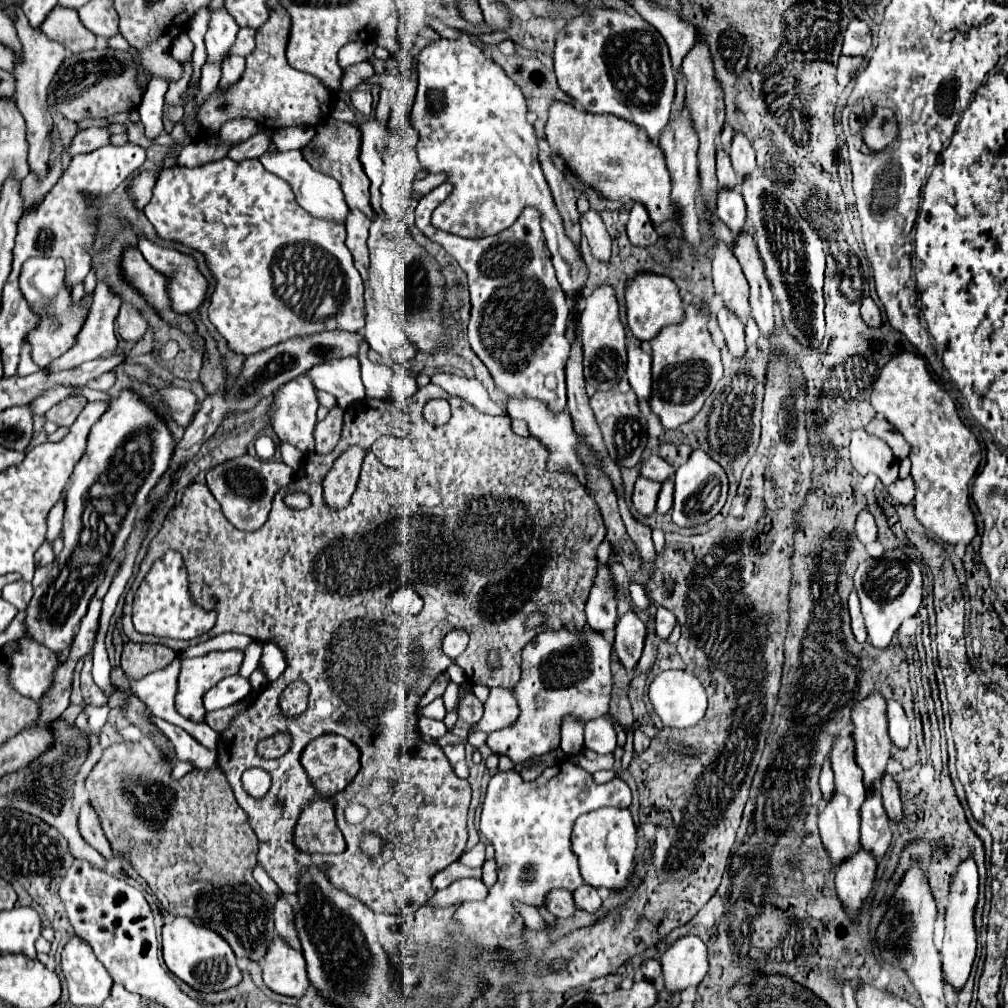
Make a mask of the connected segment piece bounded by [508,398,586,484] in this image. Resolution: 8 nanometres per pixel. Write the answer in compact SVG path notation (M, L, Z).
M508 398L508 414L512 418L522 418L528 422L530 434L540 438L546 448L550 450L550 458L548 458L548 468L550 470L570 470L578 476L578 480L582 484L586 484L586 470L582 466L582 462L576 456L576 434L572 430L572 420L570 414L564 410L560 414L554 414L546 408L546 404L542 404L540 400L516 400L516 398Z

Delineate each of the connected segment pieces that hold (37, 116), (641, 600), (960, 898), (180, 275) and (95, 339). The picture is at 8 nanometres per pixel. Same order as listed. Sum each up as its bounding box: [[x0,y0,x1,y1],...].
[[14,12,66,180],[629,582,650,610],[942,856,978,990],[138,236,208,314],[44,284,120,372]]

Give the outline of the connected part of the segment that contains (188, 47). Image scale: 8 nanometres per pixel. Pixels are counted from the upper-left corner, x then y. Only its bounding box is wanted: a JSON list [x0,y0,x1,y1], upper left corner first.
[172,34,194,62]

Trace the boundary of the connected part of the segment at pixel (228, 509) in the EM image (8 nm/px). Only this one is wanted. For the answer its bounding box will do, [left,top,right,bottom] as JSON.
[206,456,292,530]

